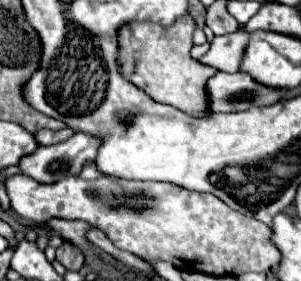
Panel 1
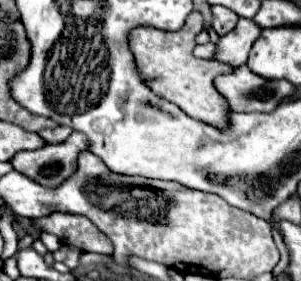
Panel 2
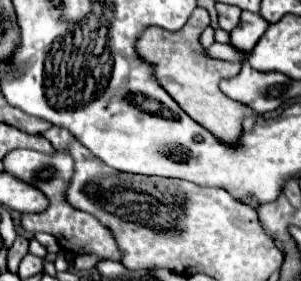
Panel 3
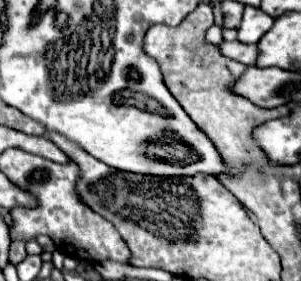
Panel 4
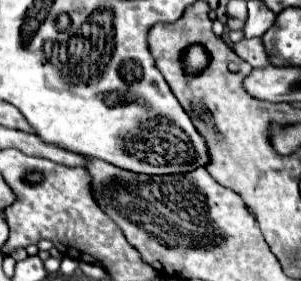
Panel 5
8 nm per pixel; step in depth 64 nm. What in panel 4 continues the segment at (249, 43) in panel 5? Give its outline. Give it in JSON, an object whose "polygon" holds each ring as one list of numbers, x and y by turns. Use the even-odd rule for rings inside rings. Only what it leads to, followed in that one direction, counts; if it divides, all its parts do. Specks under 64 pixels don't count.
{"polygon":[[222,42,220,44,222,54,226,54,232,60,238,60,246,66,254,66,256,58,258,58,258,44,240,44,236,42]]}

